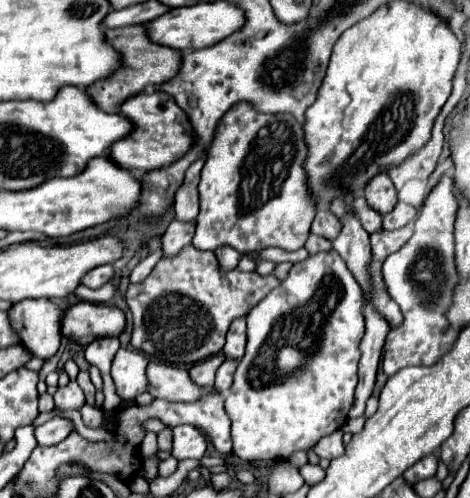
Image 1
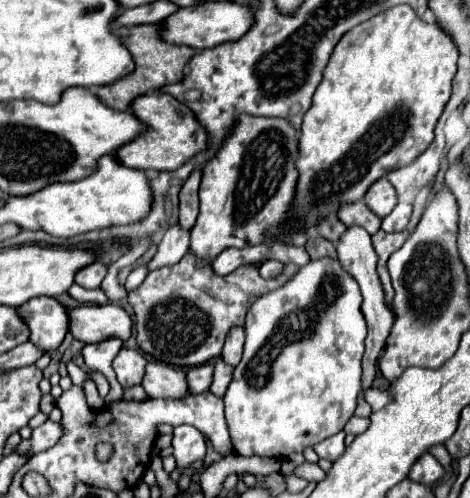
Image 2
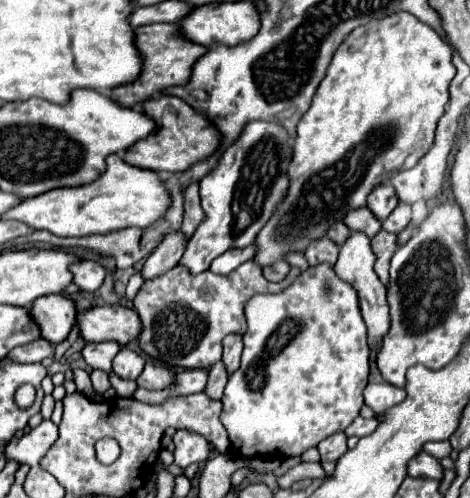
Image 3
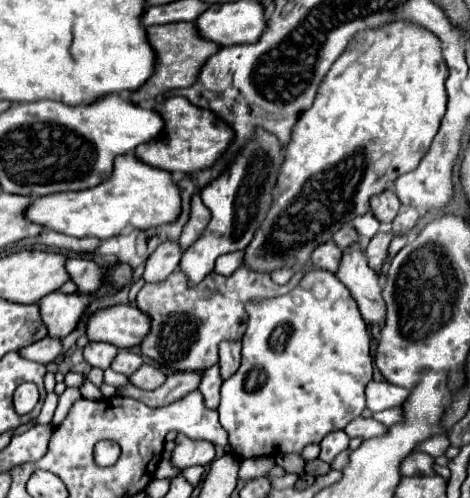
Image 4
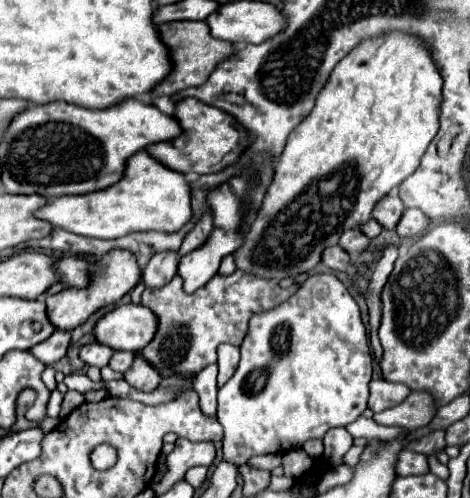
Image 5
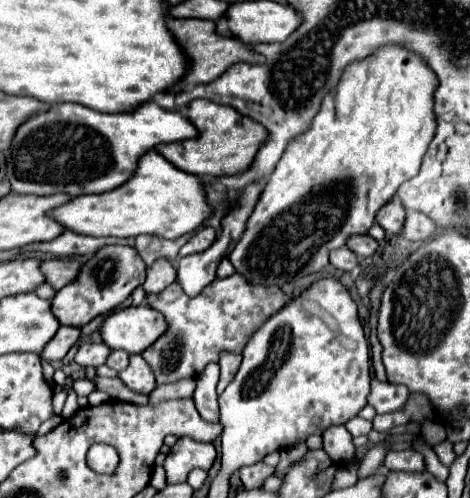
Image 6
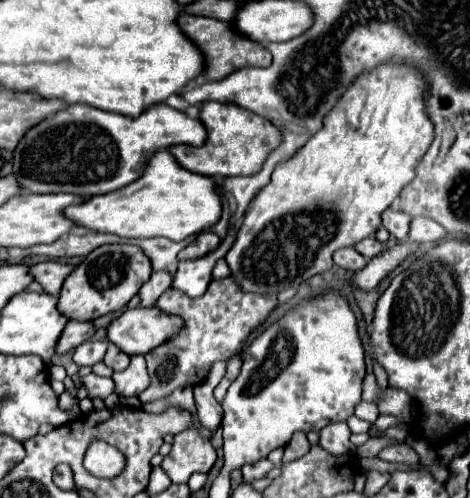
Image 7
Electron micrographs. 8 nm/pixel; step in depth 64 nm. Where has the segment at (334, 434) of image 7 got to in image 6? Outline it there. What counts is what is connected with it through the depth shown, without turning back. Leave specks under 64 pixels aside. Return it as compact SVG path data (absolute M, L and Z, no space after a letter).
M330 426L324 434L324 450L334 462L350 462L354 456L352 436L344 426Z

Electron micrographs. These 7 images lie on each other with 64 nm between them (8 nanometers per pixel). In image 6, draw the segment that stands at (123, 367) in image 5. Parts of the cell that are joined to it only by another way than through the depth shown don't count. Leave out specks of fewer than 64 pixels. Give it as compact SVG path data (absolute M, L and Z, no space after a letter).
M112 350L112 354L108 356L108 362L106 364L110 368L114 368L116 372L122 372L128 366L128 358L130 358L128 352L124 352L124 350Z

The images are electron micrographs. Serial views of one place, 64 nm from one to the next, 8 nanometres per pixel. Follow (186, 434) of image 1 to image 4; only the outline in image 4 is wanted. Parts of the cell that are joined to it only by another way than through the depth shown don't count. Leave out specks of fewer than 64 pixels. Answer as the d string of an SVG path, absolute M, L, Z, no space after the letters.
M184 434L176 436L176 448L172 452L172 464L180 470L200 464L206 466L210 460L214 460L214 444L206 440L192 440Z

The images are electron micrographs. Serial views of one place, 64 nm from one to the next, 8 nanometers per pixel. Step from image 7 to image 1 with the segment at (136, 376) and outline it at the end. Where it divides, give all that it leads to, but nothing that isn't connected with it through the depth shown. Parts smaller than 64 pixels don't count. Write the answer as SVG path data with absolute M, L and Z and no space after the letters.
M152 360L146 368L148 376L148 392L154 398L168 402L196 402L202 396L216 394L216 388L198 388L192 382L188 368L166 364L160 360Z

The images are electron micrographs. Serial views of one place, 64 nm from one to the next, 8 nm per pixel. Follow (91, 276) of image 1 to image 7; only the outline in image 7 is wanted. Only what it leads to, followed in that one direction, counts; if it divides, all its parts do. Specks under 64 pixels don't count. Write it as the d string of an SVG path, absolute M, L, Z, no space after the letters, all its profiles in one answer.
M50 260L50 262L42 262L42 264L36 264L32 266L32 274L34 274L34 280L40 282L44 286L44 290L52 296L56 296L62 288L62 282L66 280L66 276L74 270L72 264L62 264L62 262L56 262L56 260Z

